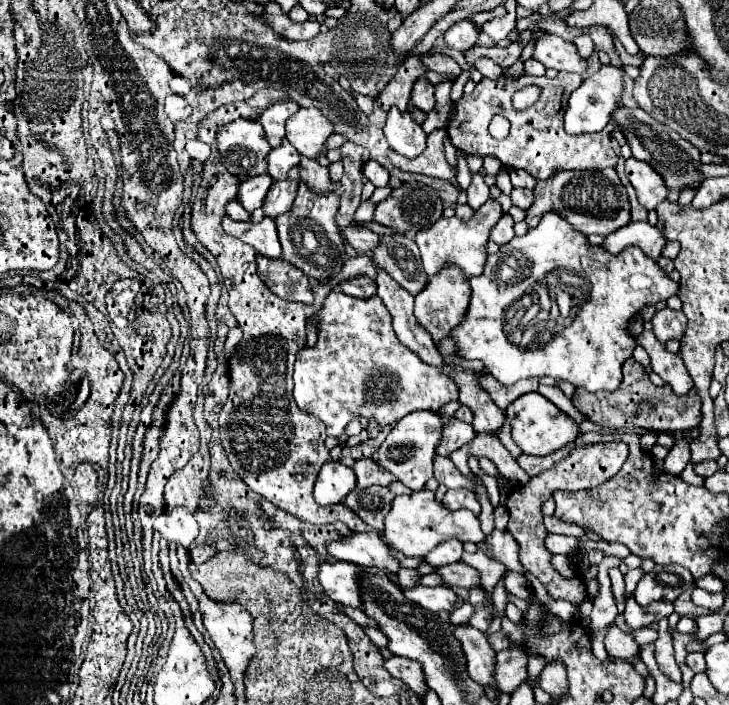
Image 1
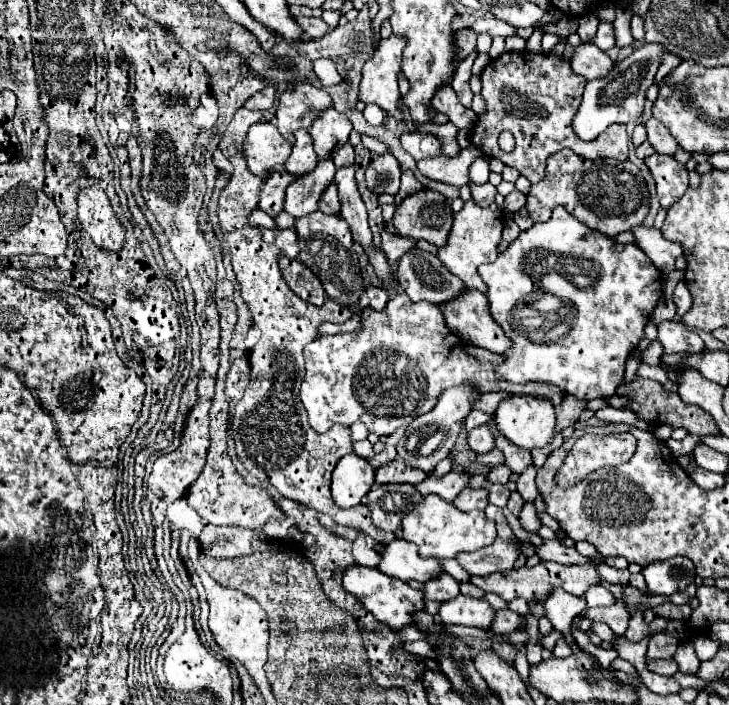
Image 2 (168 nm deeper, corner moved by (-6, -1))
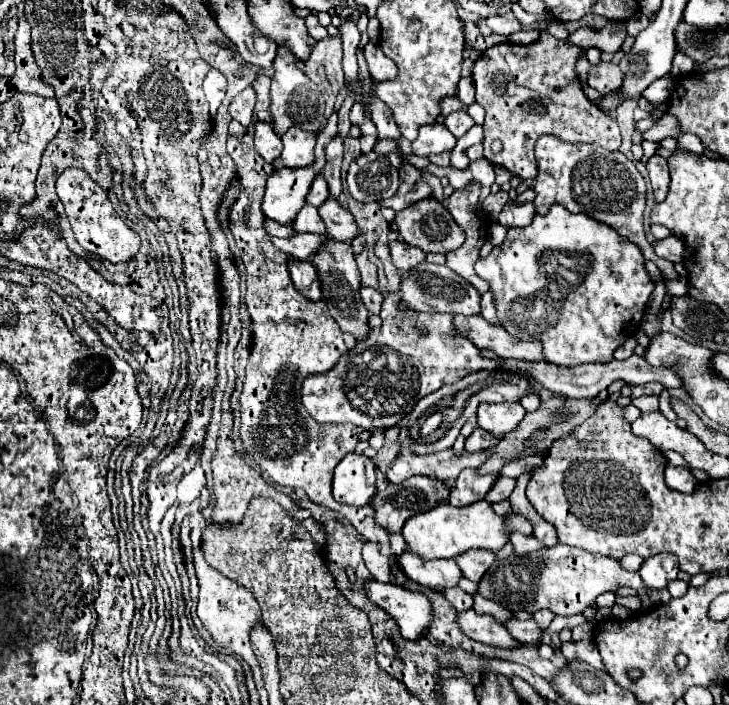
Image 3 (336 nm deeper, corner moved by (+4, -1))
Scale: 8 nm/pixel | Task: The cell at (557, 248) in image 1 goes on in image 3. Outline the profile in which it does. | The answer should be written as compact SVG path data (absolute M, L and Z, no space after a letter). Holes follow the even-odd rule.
M554 204L544 216L534 216L532 224L524 228L510 228L506 240L494 246L486 258L480 258L474 270L490 284L500 326L522 340L542 342L544 360L568 368L586 362L610 362L614 350L634 334L654 290L638 246L620 238L616 230L608 230L586 214L574 214L560 204Z

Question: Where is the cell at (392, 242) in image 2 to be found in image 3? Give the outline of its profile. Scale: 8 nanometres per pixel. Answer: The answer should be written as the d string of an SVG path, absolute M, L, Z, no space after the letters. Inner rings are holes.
M394 240L390 242L390 256L394 266L404 274L408 270L412 270L416 264L420 264L426 258L426 252L422 252L416 246L410 246L402 240Z

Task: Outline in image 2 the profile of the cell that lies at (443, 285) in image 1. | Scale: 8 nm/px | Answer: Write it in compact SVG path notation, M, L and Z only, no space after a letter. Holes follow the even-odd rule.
M468 290L454 302L440 306L448 328L462 340L474 346L486 348L490 352L506 352L512 342L506 338L504 330L498 328L488 310L488 298L478 290Z

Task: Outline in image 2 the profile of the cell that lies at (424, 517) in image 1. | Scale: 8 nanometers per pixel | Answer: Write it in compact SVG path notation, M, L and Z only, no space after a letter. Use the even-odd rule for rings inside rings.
M426 496L406 518L402 520L402 538L416 544L422 556L456 558L460 552L474 552L490 546L496 538L496 524L488 520L484 512L460 512L454 504L444 502L438 496Z

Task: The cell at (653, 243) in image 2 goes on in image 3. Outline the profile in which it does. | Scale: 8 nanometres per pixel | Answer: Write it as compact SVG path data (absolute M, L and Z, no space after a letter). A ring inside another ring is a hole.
M668 236L664 240L656 240L652 244L652 248L654 248L656 256L666 258L666 260L670 260L674 264L680 262L682 254L684 254L684 242L680 242L680 238L676 238L676 236Z

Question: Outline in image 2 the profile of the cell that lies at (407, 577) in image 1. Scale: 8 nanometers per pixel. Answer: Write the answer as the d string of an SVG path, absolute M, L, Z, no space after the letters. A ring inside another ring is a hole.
M442 574L438 580L426 582L422 590L424 590L426 600L436 600L436 602L444 602L460 594L460 586L450 574Z

